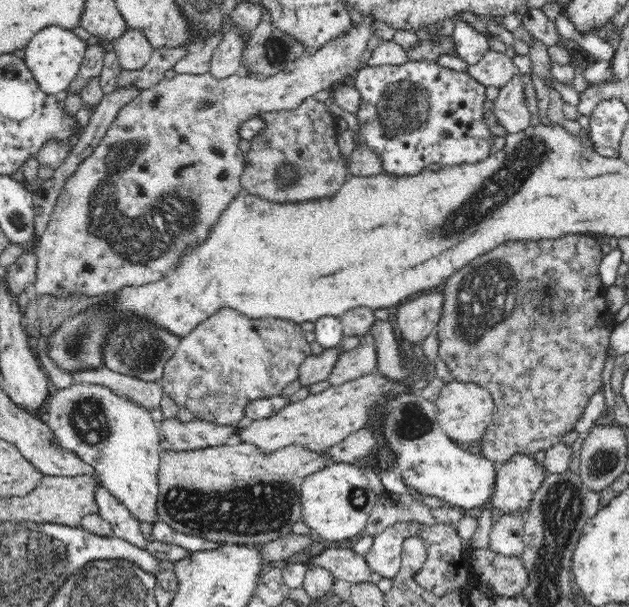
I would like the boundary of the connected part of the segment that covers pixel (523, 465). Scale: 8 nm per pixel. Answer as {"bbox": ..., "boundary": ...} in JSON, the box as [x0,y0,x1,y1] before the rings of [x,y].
{"bbox":[490,454,548,512],"boundary":[[[514,454],[510,460],[495,468],[494,490],[490,494],[493,508],[510,512],[526,512],[534,492],[540,488],[548,472],[532,456]]]}

